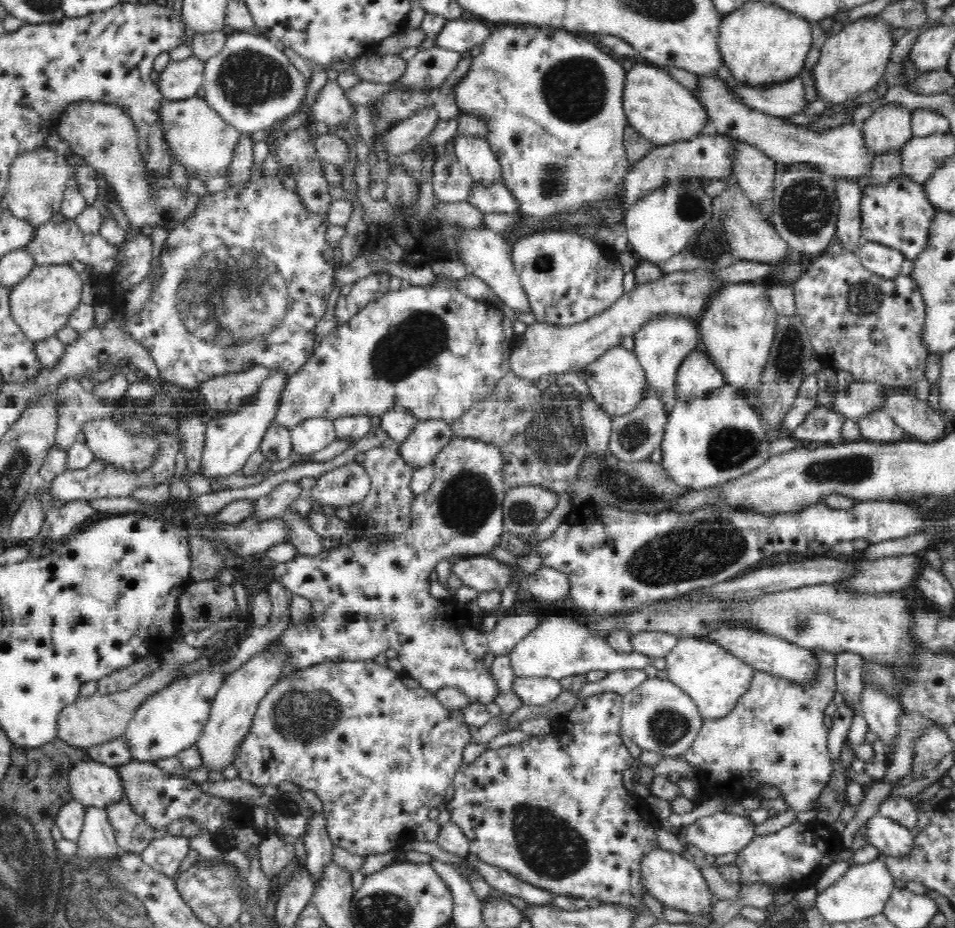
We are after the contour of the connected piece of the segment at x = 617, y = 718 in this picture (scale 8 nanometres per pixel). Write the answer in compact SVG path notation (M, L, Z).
M604 692L598 696L580 699L576 707L565 716L566 730L562 732L562 744L552 736L542 735L542 740L540 740L540 736L538 736L538 740L536 740L536 736L533 736L529 741L496 749L486 749L476 757L473 763L463 762L460 765L451 786L446 790L444 801L446 801L446 808L451 814L450 820L464 831L469 840L469 852L472 855L488 865L496 865L499 869L506 870L521 881L556 895L580 897L586 900L596 898L602 905L618 905L620 908L644 904L642 892L640 892L641 862L650 849L657 849L659 846L656 834L652 830L652 818L648 818L650 813L646 813L646 809L636 810L638 808L636 800L630 798L631 792L624 788L624 782L622 782L622 772L637 762L637 756L621 735L622 701L623 696L614 692Z

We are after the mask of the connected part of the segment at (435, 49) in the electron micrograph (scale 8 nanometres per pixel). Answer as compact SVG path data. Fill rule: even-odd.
M436 44L418 51L408 62L405 73L399 78L400 87L416 89L440 88L461 59L459 52Z

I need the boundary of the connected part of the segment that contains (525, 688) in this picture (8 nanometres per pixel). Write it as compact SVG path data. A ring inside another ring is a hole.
M520 678L514 680L513 692L522 699L523 704L546 706L558 698L562 686L552 678Z

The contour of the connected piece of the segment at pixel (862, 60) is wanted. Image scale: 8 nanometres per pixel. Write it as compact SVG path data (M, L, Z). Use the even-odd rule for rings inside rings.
M862 18L847 22L832 32L820 47L816 64L812 67L812 78L817 96L834 105L846 100L858 101L861 94L874 88L884 77L896 40L890 30L893 27L880 18Z

